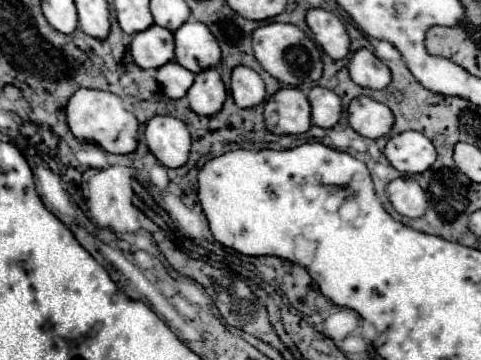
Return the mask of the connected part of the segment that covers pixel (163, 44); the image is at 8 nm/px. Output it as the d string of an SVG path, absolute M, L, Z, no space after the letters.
M152 24L134 36L130 50L140 68L160 68L174 58L174 34L168 28Z

